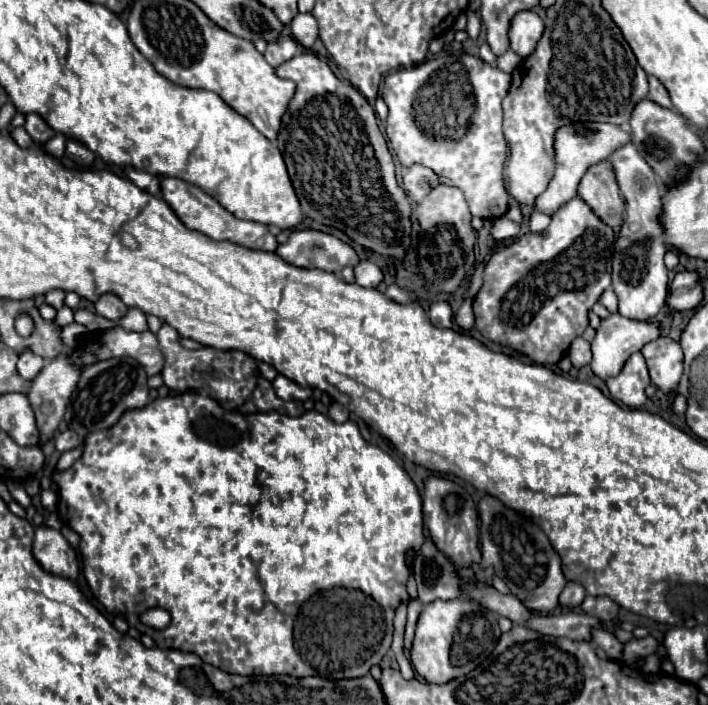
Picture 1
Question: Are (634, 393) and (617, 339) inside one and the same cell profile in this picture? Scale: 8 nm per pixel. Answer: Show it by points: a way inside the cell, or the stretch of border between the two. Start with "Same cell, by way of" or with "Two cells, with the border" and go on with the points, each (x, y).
Two cells, with the border (606, 381), (607, 378), (621, 372), (622, 367), (631, 354), (641, 351)

